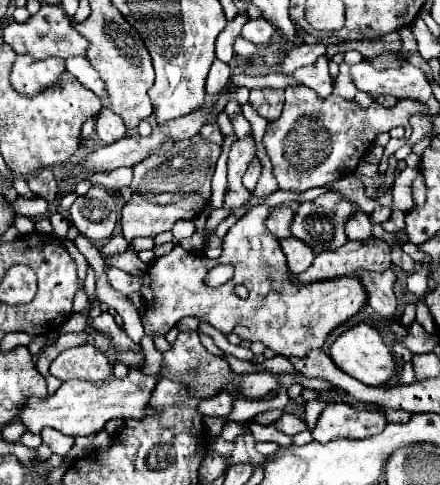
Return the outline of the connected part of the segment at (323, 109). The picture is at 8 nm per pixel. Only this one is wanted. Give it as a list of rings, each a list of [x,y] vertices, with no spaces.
[[[286,88],[282,116],[268,124],[262,144],[272,162],[278,186],[300,194],[314,186],[326,186],[332,180],[344,178],[350,170],[354,172],[366,150],[374,144],[374,138],[394,126],[408,128],[408,118],[414,112],[424,112],[424,106],[414,100],[398,100],[394,108],[372,104],[368,110],[362,110],[356,102],[346,102],[336,94],[320,98],[308,88]]]

